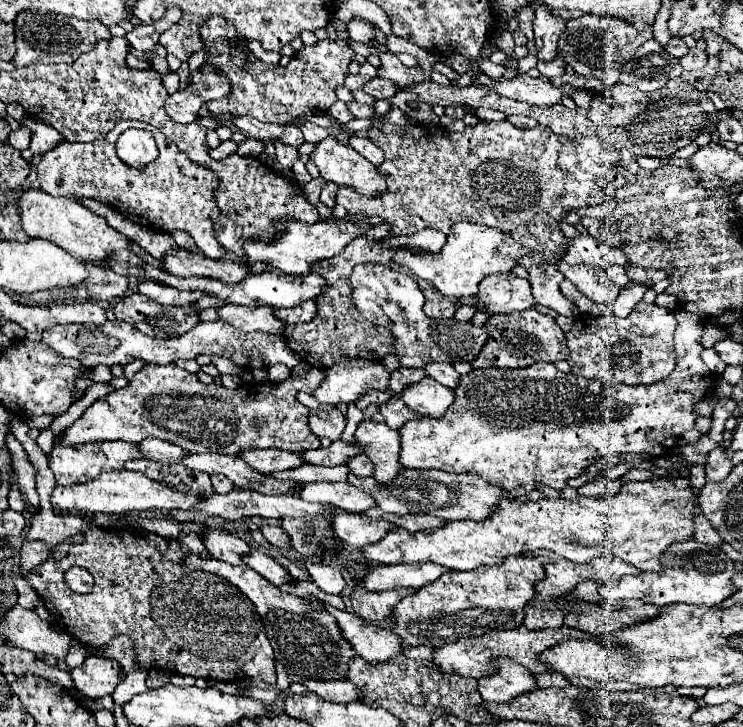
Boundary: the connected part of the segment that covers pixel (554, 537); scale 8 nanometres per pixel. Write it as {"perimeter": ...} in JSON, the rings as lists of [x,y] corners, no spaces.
{"perimeter":[[[655,476],[653,480],[623,484],[621,492],[613,500],[577,496],[575,500],[545,498],[539,502],[529,502],[529,500],[503,502],[503,506],[499,506],[499,510],[483,522],[475,522],[475,520],[447,522],[447,526],[443,526],[439,530],[425,530],[425,532],[407,532],[403,528],[395,528],[379,542],[365,546],[361,550],[361,556],[365,562],[371,562],[371,564],[411,564],[411,562],[431,560],[431,562],[437,562],[449,570],[475,570],[477,566],[503,564],[503,560],[507,556],[519,556],[519,554],[535,552],[541,548],[551,550],[555,554],[561,554],[563,558],[567,558],[571,562],[585,564],[585,562],[595,558],[595,550],[601,552],[603,548],[607,548],[615,556],[625,560],[627,564],[639,566],[641,562],[645,562],[649,558],[659,558],[661,554],[665,554],[671,544],[691,540],[695,534],[693,518],[697,514],[701,514],[701,508],[697,506],[697,492],[691,490],[689,478],[683,478],[683,476],[677,476],[677,478],[661,476],[659,478],[659,476]]]}

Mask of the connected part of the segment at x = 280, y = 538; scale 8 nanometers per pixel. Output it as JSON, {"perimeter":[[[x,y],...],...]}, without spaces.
{"perimeter":[[[265,524],[265,526],[261,526],[261,532],[269,544],[273,544],[277,548],[291,548],[287,534],[277,524]]]}

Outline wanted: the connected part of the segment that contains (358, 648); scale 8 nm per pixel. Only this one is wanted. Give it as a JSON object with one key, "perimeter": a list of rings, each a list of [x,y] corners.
{"perimeter":[[[329,604],[325,605],[329,614],[335,616],[339,622],[339,628],[343,630],[343,636],[351,642],[353,650],[367,662],[389,662],[393,656],[401,654],[401,638],[387,628],[375,626],[371,622],[363,622],[363,618],[337,610]]]}

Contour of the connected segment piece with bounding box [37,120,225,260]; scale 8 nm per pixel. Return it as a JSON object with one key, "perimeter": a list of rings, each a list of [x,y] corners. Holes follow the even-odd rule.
{"perimeter":[[[123,120],[107,134],[107,138],[99,142],[63,142],[55,146],[47,154],[43,154],[41,162],[37,164],[37,180],[39,188],[49,196],[63,196],[73,200],[93,198],[119,210],[125,218],[139,226],[155,228],[161,232],[187,232],[207,258],[219,260],[225,256],[225,250],[217,242],[213,232],[213,226],[219,218],[219,208],[213,192],[219,186],[219,178],[207,166],[191,162],[173,142],[167,142],[167,138],[163,138],[161,130],[155,130],[155,126],[147,122]],[[127,128],[143,128],[151,132],[159,146],[157,160],[147,164],[143,170],[129,168],[119,160],[115,152],[115,142]]]}

